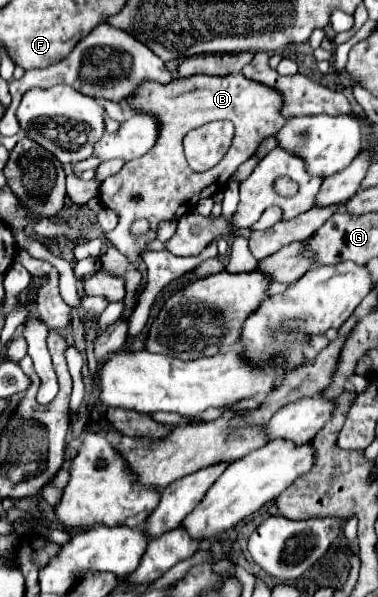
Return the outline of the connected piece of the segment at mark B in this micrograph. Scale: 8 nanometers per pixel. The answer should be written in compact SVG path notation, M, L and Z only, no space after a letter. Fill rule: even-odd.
M197 74L195 78L177 78L165 86L157 82L143 82L137 88L135 100L129 104L139 112L149 112L161 120L161 134L157 144L143 158L127 162L121 172L103 180L99 198L105 208L111 208L119 216L115 230L105 234L105 240L117 248L133 268L139 266L141 254L147 252L147 242L157 238L157 228L163 220L179 220L183 214L195 208L203 198L215 196L231 180L239 164L251 158L263 138L277 134L285 126L285 116L281 114L285 98L281 92L265 86L261 82L249 80L243 74L229 76L205 76ZM213 120L231 120L235 124L235 138L225 154L225 158L207 172L193 172L183 154L183 138L187 132L195 130ZM139 194L141 200L133 202L131 198ZM137 218L147 218L151 232L141 238L131 238L129 228Z

